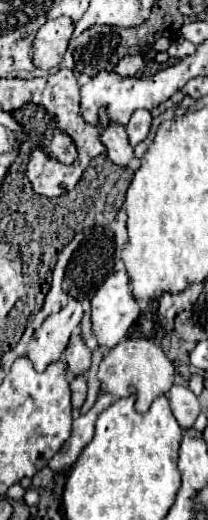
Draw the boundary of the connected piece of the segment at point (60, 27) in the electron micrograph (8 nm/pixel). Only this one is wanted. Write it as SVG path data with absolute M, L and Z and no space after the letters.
M55 18L39 28L33 40L33 64L39 70L53 70L61 64L67 50L69 38L73 34L71 18Z

